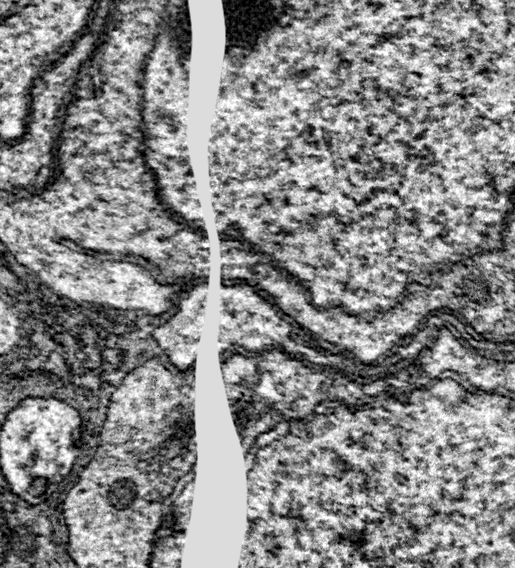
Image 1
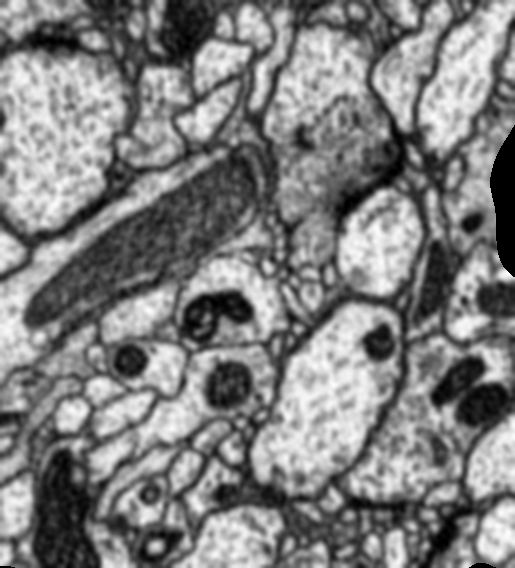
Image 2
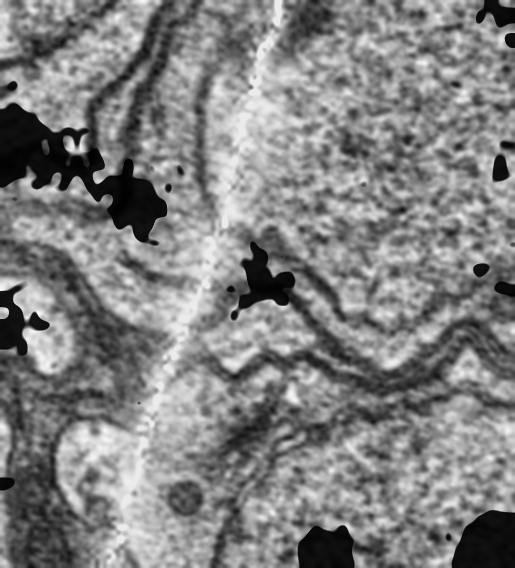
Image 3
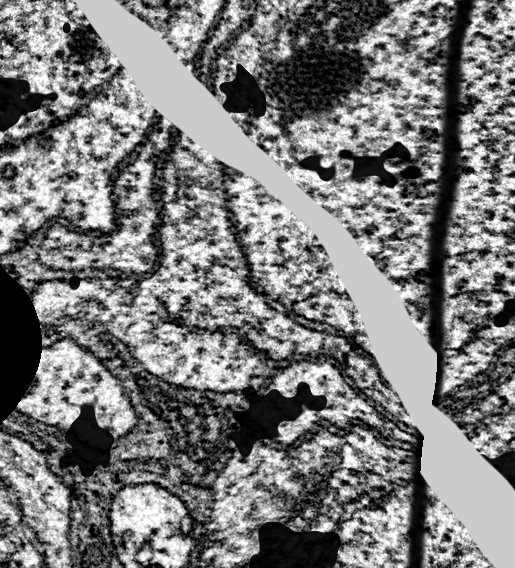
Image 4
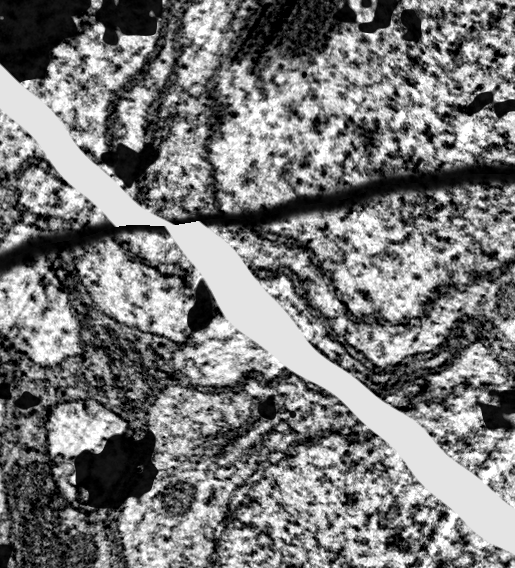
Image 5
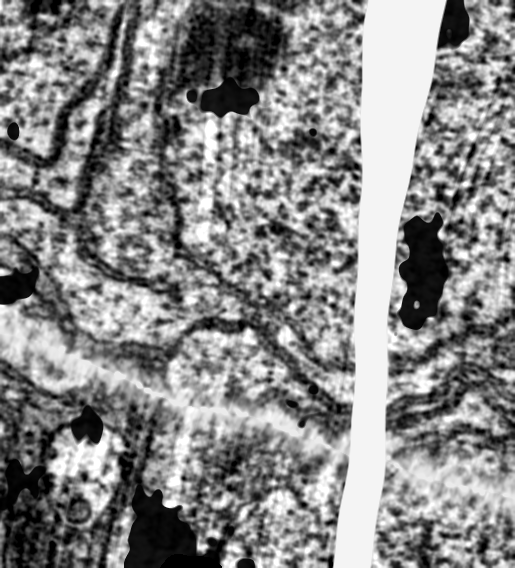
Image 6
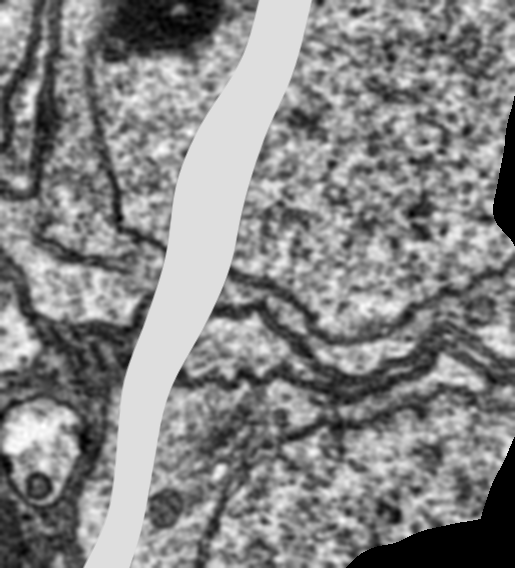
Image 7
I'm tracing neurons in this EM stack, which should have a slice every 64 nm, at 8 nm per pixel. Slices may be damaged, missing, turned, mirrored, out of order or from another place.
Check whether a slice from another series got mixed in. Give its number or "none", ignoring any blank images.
2

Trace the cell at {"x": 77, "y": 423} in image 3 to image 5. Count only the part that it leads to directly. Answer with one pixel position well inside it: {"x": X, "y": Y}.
{"x": 88, "y": 430}

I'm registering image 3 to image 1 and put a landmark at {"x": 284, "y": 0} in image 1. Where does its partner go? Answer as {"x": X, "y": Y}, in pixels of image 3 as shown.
{"x": 324, "y": 6}

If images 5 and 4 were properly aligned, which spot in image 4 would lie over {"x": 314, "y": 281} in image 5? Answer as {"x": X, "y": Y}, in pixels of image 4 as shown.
{"x": 356, "y": 368}

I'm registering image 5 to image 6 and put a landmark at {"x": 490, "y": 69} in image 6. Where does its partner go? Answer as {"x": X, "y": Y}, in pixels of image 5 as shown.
{"x": 470, "y": 58}

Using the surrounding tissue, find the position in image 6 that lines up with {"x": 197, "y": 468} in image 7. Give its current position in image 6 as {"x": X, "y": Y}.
{"x": 204, "y": 493}

